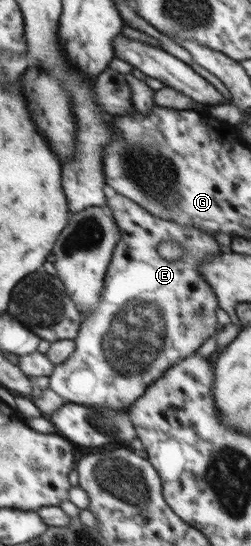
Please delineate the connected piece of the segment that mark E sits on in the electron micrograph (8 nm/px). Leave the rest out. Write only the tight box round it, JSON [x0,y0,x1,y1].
[49,192,230,412]

